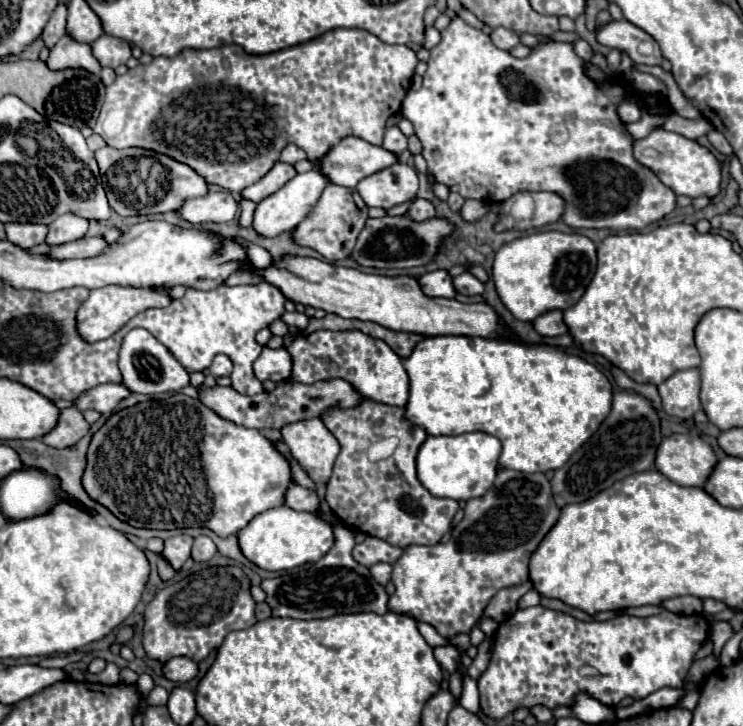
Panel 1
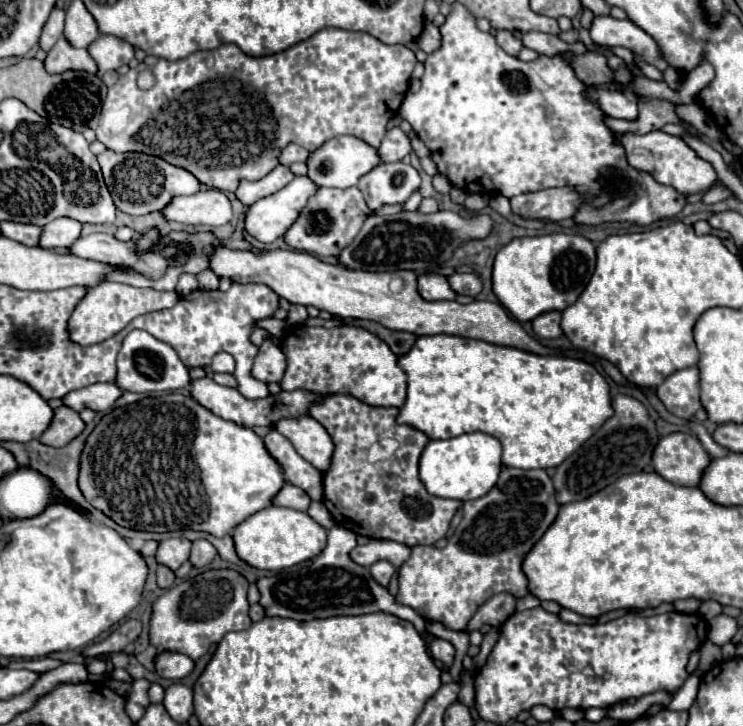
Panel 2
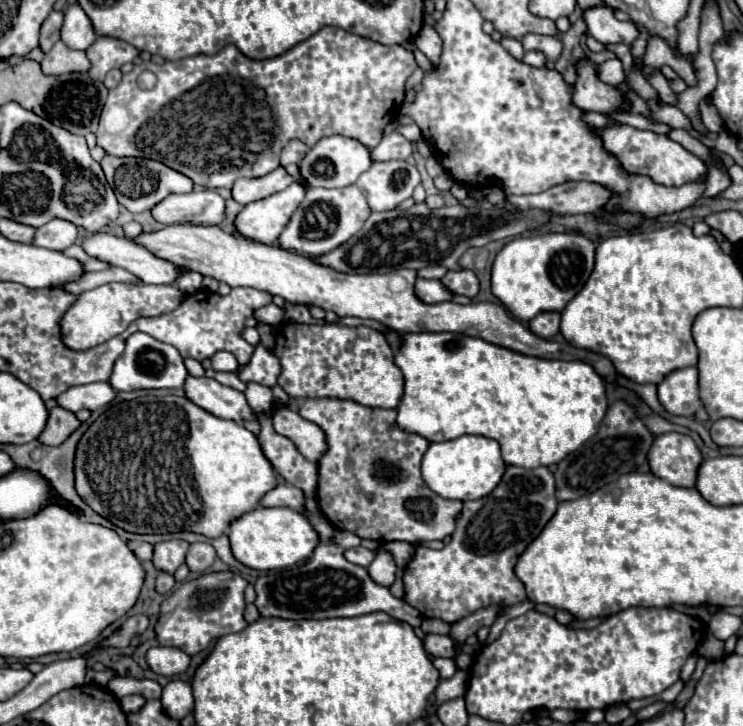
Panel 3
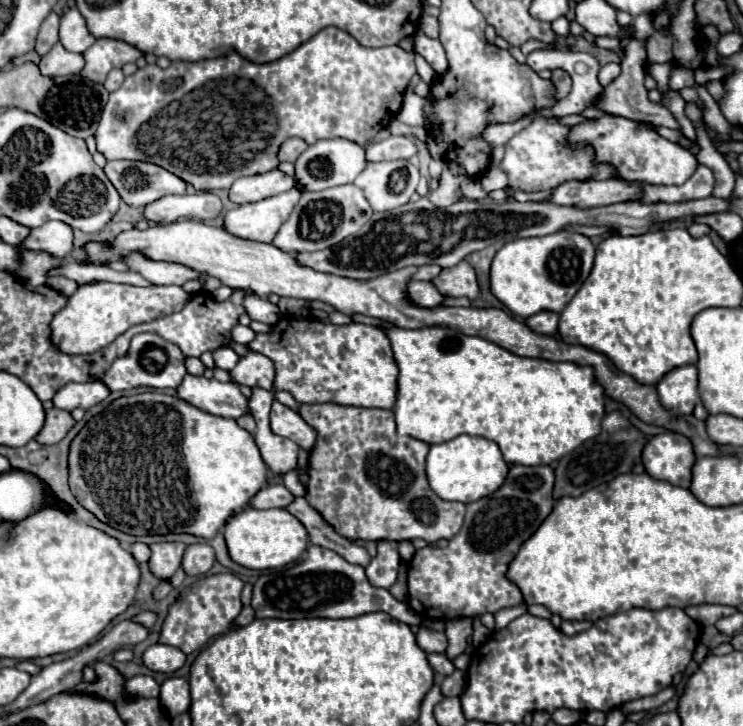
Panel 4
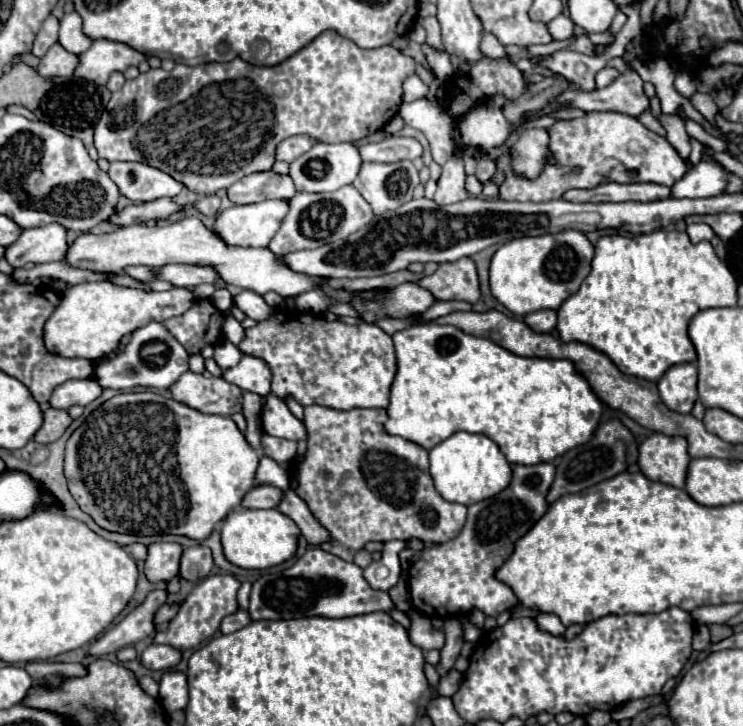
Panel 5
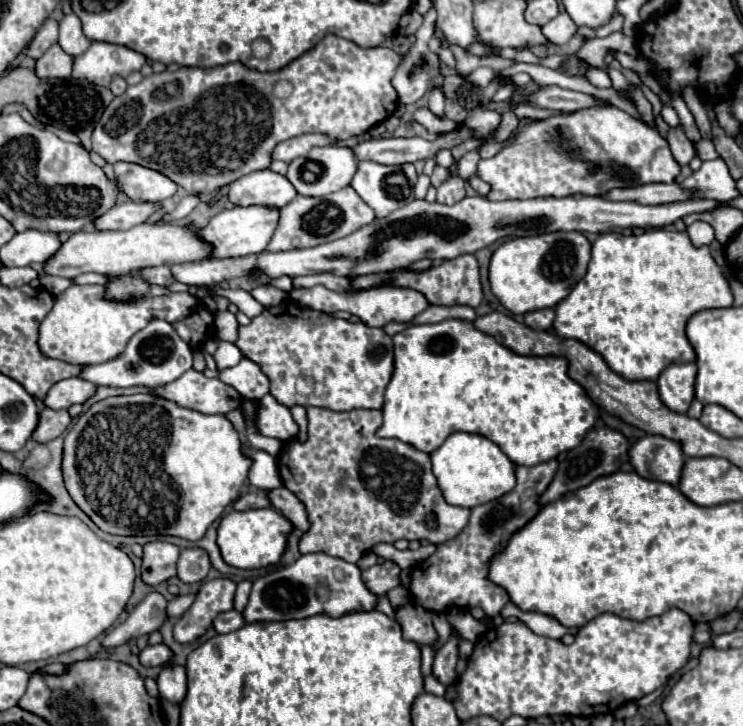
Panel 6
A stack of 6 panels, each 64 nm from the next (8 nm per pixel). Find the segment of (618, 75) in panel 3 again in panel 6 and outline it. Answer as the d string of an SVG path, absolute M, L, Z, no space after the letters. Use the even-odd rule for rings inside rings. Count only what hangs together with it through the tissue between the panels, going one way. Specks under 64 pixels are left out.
M594 68L594 70L586 72L586 78L588 78L596 88L608 88L608 86L612 86L608 72L606 72L606 70L600 70L600 68Z

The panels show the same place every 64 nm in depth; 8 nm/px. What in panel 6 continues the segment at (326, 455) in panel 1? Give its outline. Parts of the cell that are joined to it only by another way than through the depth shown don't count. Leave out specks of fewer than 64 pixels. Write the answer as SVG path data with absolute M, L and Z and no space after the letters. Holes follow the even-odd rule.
M266 394L264 398L258 400L256 428L260 430L260 434L284 442L298 436L298 424L294 422L290 408L280 404L272 394Z

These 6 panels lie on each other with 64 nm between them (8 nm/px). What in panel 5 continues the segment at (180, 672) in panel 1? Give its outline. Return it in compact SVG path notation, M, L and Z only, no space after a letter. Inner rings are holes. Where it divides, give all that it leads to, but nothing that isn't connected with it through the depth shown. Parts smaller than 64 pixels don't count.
M152 644L142 652L142 664L148 670L170 670L182 660L182 652L166 646L166 644Z

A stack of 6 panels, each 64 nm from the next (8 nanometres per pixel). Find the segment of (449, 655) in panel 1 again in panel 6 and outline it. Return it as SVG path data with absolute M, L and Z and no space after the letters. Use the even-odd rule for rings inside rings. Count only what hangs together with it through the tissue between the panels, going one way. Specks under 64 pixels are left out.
M408 602L396 614L396 620L402 626L404 638L420 646L432 646L438 640L438 634L432 626L432 614L421 606Z

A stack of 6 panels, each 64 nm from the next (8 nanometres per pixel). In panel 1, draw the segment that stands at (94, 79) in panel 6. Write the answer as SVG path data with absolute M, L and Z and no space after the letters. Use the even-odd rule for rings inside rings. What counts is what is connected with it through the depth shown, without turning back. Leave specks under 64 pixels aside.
M102 34L98 40L92 42L92 52L102 66L110 66L110 68L126 64L128 58L132 56L130 44L126 40L108 34Z

